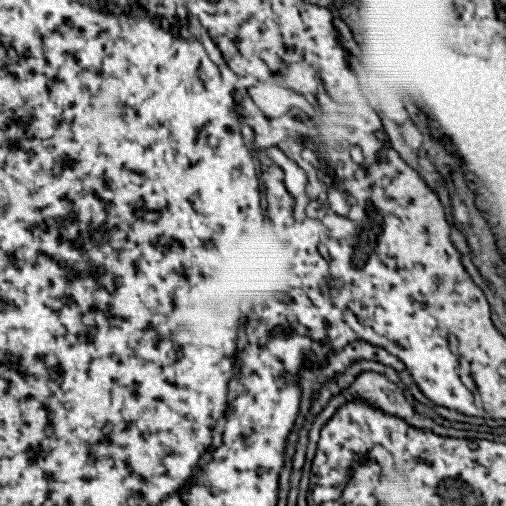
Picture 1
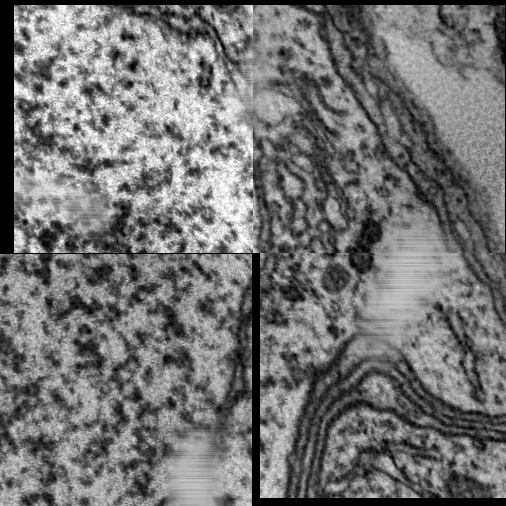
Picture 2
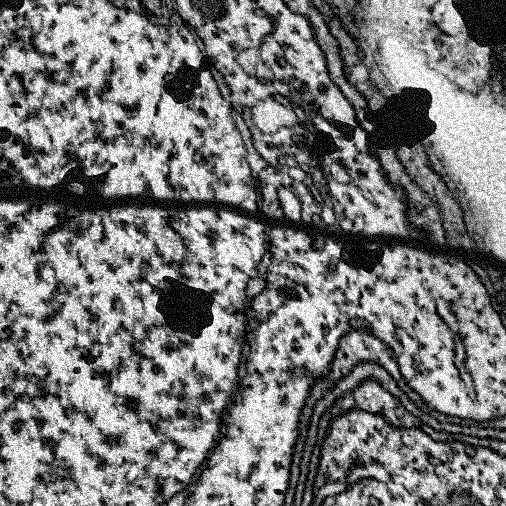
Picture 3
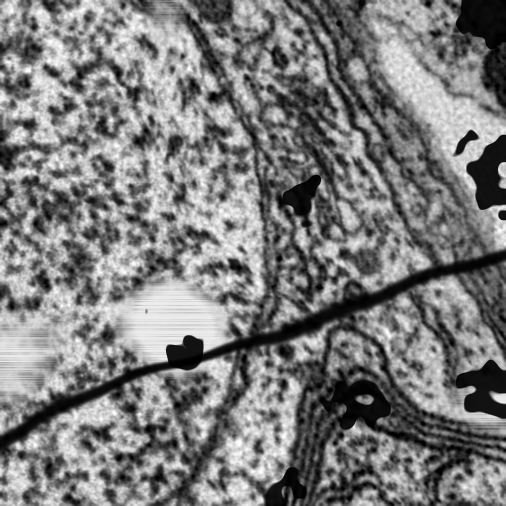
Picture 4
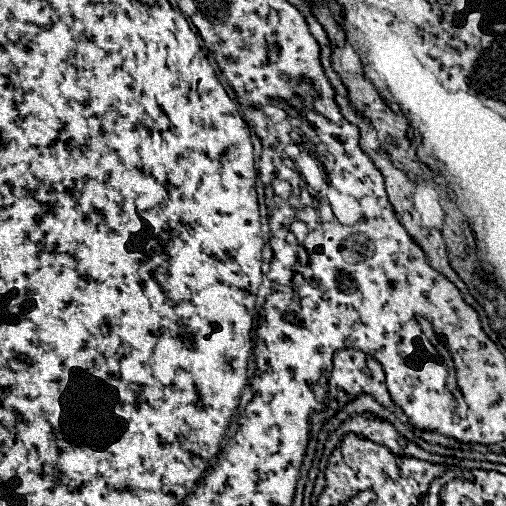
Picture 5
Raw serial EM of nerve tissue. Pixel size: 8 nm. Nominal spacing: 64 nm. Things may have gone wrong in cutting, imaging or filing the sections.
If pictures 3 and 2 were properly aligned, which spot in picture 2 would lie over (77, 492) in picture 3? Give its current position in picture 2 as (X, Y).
(75, 500)

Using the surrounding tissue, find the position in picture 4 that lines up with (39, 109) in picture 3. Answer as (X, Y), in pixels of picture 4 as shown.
(42, 100)

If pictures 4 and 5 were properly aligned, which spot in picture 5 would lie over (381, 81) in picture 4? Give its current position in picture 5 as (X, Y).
(378, 72)

